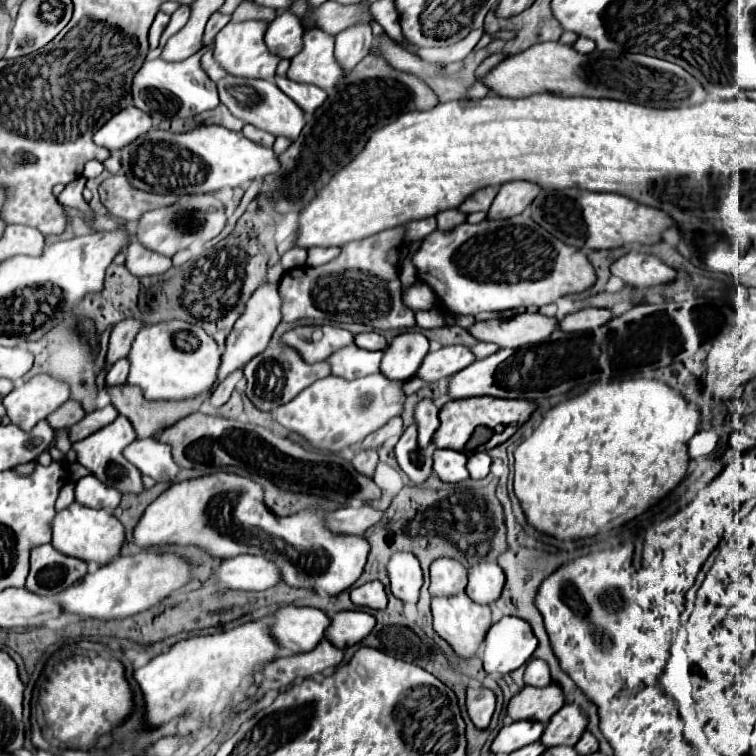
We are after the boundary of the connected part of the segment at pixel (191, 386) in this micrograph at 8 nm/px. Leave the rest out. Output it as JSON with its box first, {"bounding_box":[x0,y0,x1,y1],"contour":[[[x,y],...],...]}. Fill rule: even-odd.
{"bounding_box":[128,321,222,401],"contour":[[[184,321],[146,325],[136,335],[134,345],[128,353],[130,359],[128,383],[142,387],[144,397],[148,401],[192,399],[200,393],[214,391],[220,357],[222,357],[222,349],[218,347],[218,343],[204,329],[196,325],[188,325]]]}

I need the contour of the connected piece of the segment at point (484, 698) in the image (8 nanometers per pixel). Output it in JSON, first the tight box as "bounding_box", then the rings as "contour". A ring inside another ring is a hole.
{"bounding_box":[466,687,496,729],"contour":[[[468,687],[466,689],[466,709],[468,709],[468,717],[472,719],[472,723],[478,729],[486,729],[492,713],[496,707],[496,697],[490,689],[486,687]]]}

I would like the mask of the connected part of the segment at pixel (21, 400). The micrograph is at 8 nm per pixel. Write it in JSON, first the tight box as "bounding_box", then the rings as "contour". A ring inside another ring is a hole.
{"bounding_box":[4,373,70,431],"contour":[[[44,373],[34,375],[24,385],[16,387],[10,395],[4,397],[4,407],[8,419],[20,429],[28,431],[38,421],[54,413],[56,407],[70,399],[70,389],[60,379],[52,379]]]}

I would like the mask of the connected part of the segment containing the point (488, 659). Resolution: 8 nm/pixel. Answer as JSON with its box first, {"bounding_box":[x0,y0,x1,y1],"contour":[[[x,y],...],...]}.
{"bounding_box":[484,617,538,673],"contour":[[[502,617],[486,635],[484,645],[484,671],[486,673],[512,673],[524,665],[538,645],[528,621],[520,617]]]}

